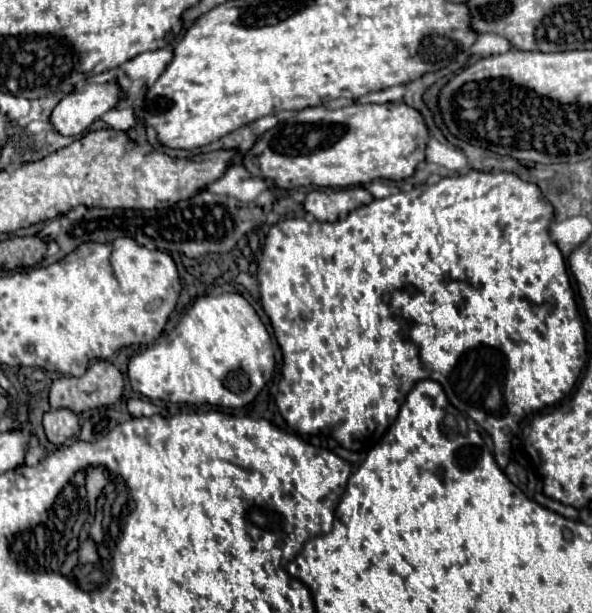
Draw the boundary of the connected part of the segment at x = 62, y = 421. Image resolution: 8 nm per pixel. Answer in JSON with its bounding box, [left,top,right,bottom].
[43,408,79,444]

